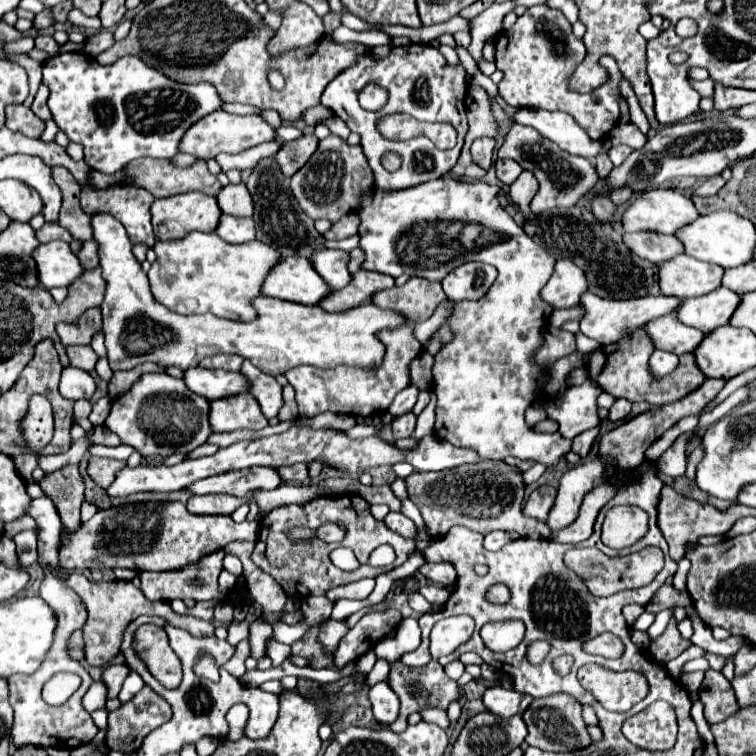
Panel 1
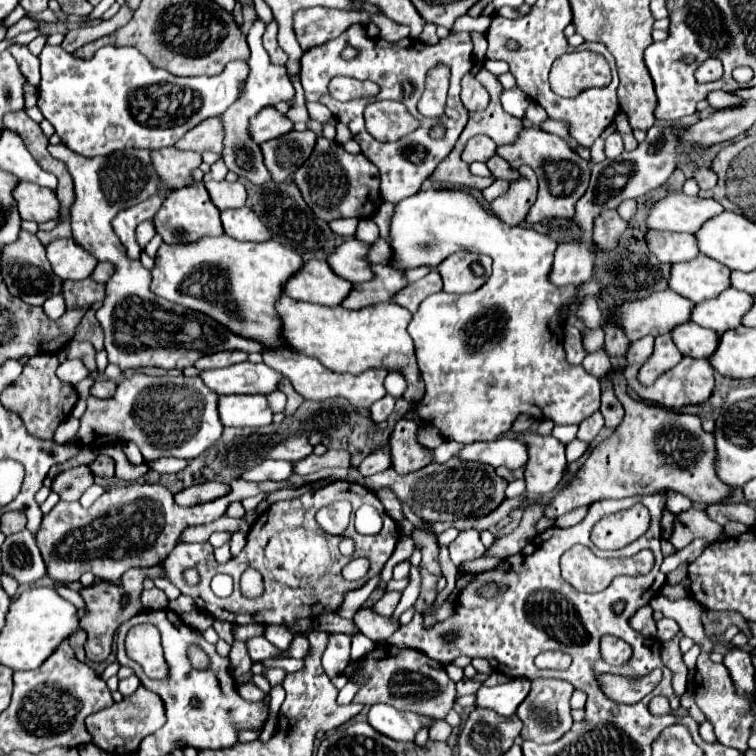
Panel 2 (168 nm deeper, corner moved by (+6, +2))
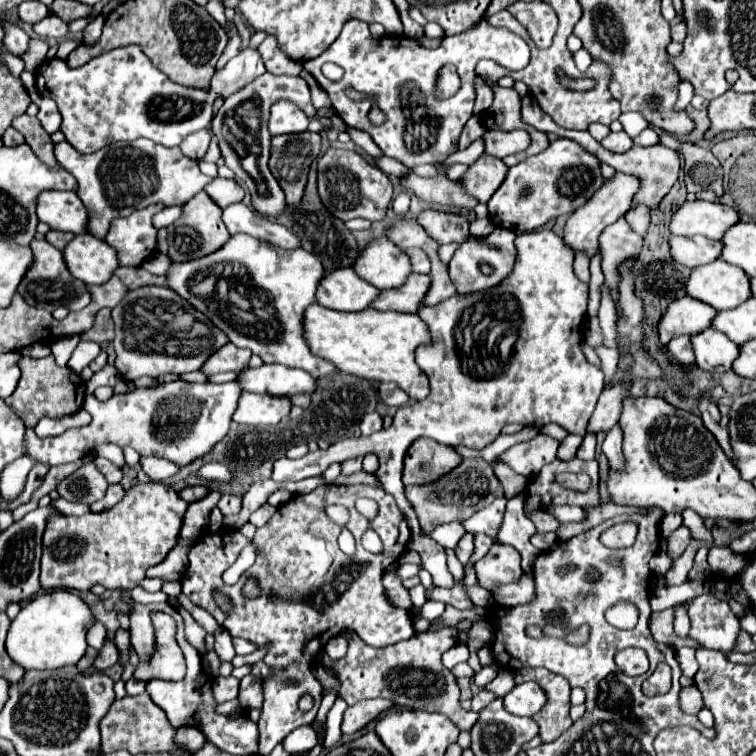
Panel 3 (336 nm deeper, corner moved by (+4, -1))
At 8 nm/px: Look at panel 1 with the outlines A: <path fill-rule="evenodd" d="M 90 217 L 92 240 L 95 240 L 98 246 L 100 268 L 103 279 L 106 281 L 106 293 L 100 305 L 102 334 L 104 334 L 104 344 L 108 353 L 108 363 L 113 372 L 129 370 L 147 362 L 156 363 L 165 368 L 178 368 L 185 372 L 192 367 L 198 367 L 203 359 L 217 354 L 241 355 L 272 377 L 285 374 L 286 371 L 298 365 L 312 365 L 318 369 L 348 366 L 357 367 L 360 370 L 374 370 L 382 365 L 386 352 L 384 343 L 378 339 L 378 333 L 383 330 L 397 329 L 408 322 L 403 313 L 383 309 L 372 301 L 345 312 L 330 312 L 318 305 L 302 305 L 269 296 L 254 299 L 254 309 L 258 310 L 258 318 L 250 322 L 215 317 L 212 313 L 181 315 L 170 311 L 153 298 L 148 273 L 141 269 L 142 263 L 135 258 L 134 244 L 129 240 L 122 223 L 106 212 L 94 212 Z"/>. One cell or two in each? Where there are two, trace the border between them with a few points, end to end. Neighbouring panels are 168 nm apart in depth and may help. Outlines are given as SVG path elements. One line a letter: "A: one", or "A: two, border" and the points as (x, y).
A: one

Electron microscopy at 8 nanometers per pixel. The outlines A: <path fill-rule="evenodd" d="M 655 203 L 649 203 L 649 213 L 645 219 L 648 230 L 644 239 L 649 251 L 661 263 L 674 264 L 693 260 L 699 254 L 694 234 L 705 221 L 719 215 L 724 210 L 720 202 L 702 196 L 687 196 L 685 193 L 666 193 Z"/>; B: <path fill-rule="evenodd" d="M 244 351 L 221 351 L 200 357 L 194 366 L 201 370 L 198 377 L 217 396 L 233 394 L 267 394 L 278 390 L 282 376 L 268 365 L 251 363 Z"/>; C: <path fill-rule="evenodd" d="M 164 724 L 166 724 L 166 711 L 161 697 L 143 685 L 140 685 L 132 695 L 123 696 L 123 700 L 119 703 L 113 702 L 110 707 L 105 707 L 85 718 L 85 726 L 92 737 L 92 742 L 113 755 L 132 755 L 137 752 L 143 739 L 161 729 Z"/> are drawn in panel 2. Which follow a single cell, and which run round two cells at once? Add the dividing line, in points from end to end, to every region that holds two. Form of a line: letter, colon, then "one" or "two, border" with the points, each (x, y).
A: two, border (648, 229), (655, 228), (658, 230), (672, 230), (693, 234)
B: two, border (246, 360), (228, 366), (201, 370)
C: one

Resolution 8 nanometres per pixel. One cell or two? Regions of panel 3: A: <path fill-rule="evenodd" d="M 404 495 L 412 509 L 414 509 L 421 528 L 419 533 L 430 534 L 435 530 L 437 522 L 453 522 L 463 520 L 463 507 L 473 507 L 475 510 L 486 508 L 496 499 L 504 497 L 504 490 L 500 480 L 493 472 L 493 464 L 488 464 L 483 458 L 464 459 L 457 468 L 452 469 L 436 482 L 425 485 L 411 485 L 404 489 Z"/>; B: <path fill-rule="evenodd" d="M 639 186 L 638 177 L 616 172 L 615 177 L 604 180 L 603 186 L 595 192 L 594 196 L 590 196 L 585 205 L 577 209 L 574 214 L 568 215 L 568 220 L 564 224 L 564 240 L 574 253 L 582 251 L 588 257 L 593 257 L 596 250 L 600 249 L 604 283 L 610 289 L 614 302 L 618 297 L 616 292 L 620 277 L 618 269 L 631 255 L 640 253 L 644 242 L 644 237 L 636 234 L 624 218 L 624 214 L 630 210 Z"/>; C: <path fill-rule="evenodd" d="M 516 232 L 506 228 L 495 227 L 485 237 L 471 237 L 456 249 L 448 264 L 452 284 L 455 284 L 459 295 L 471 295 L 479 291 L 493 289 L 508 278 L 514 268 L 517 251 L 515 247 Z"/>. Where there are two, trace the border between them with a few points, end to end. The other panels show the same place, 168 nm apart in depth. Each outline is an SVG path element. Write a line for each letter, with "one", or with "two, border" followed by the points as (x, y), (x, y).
A: one
B: two, border (623, 217), (621, 216), (610, 223), (599, 234), (597, 239), (598, 248)
C: one

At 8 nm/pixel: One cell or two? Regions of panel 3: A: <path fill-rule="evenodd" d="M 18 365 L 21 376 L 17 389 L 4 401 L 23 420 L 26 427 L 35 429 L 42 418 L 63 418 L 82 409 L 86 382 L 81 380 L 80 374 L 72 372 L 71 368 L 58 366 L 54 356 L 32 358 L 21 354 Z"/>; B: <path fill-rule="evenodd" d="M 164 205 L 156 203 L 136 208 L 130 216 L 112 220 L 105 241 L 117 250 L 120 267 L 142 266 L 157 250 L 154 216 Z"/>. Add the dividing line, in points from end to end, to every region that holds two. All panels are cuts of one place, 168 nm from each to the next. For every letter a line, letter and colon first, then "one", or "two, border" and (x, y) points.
A: one
B: one

